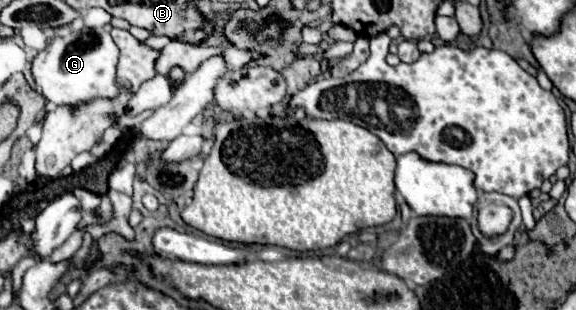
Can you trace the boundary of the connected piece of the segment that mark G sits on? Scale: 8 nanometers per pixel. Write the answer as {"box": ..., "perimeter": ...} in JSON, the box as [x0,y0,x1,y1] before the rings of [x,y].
{"box":[33,30,119,106],"perimeter":[[[87,30],[55,38],[43,52],[33,60],[33,76],[41,86],[43,96],[55,106],[79,106],[95,98],[117,98],[117,58],[119,48],[115,46],[107,30]]]}

